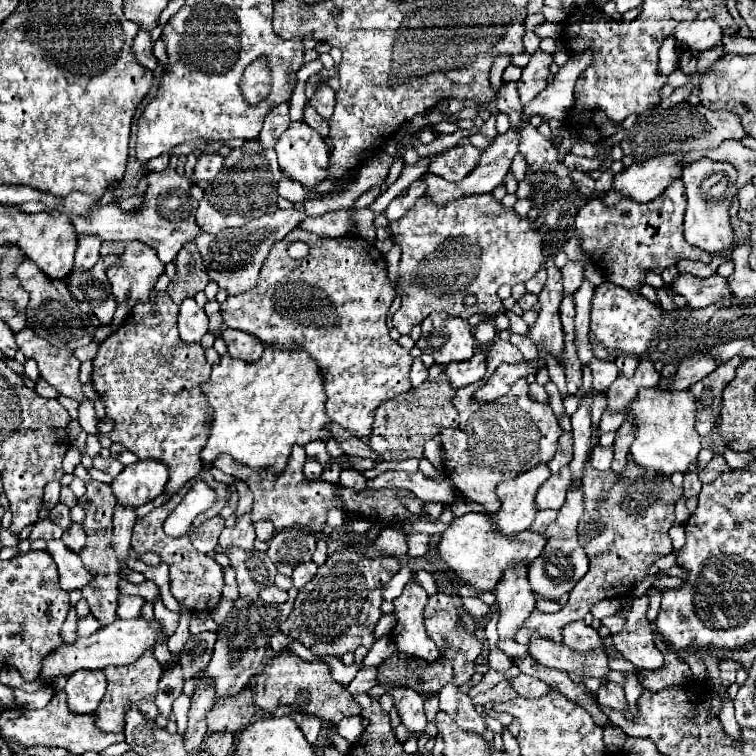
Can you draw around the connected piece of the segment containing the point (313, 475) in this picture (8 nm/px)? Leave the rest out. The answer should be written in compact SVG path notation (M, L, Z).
M307 457L307 461L305 461L305 467L303 467L303 475L305 475L305 479L309 479L309 481L315 481L315 479L319 479L321 471L323 471L323 465L319 465L319 461L315 461L315 459Z

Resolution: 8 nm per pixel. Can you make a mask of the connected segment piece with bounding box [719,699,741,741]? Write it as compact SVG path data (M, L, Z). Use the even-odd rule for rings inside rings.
M729 699L723 701L723 709L721 709L721 713L719 713L719 721L721 721L725 733L727 733L733 741L741 741L741 727L737 725L735 715L733 715L733 701L729 701Z

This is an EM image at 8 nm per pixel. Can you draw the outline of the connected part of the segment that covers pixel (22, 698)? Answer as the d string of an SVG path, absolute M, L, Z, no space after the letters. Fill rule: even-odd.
M43 687L35 693L27 693L23 689L11 689L11 691L15 697L15 703L23 709L43 709L51 701L51 697L55 695L53 687Z

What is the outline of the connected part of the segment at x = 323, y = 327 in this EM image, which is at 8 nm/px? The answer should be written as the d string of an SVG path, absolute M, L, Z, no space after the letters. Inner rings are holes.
M298 227L288 233L283 241L277 241L271 247L261 267L261 277L255 291L227 297L227 301L221 305L221 315L227 327L255 335L265 347L275 347L281 351L305 349L311 359L317 361L323 375L327 417L349 431L353 437L367 437L371 433L375 409L383 401L395 399L411 389L409 369L413 357L407 349L389 337L389 329L385 325L393 297L395 291L387 279L387 261L377 251L377 247L373 247L373 243L357 235L343 235L339 239L324 238ZM295 241L314 242L311 243L307 259L295 261L285 253L287 245Z

